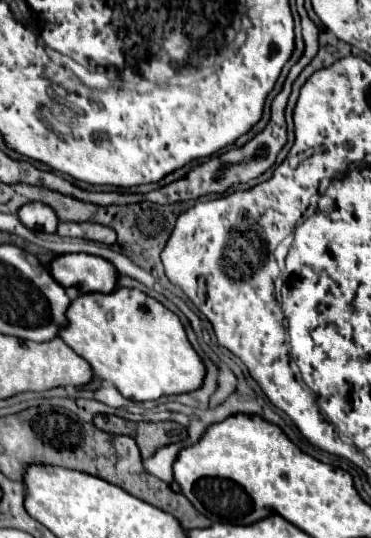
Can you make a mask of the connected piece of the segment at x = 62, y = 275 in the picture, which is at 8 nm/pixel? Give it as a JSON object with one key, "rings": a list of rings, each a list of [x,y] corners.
{"rings":[[[87,253],[59,255],[51,263],[51,275],[63,287],[77,287],[83,293],[111,293],[117,289],[119,271],[103,257]]]}

